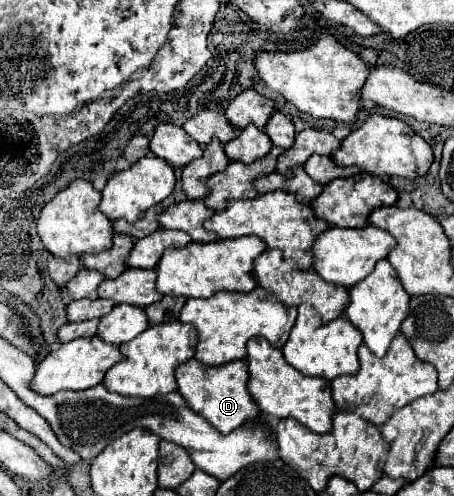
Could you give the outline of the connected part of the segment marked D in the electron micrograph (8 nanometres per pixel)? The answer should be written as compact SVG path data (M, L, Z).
M190 359L188 363L180 365L176 369L176 381L178 381L178 393L186 399L188 407L202 415L214 429L220 433L230 433L244 423L262 419L262 413L254 399L250 399L250 393L246 391L246 361L232 361L222 367L208 367L196 359Z

